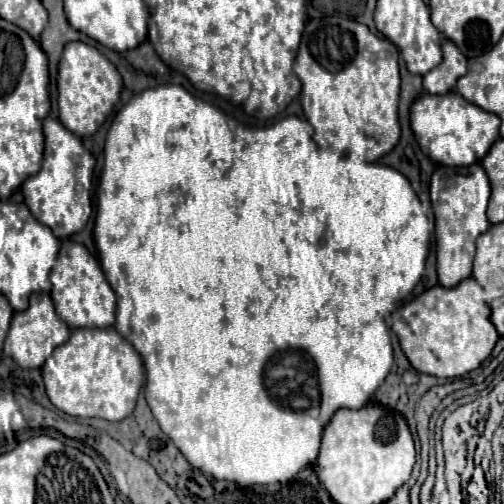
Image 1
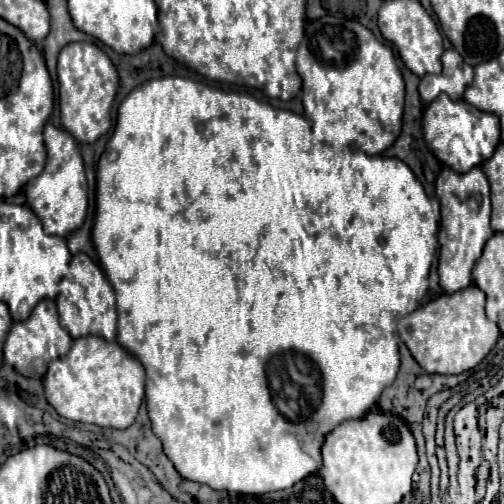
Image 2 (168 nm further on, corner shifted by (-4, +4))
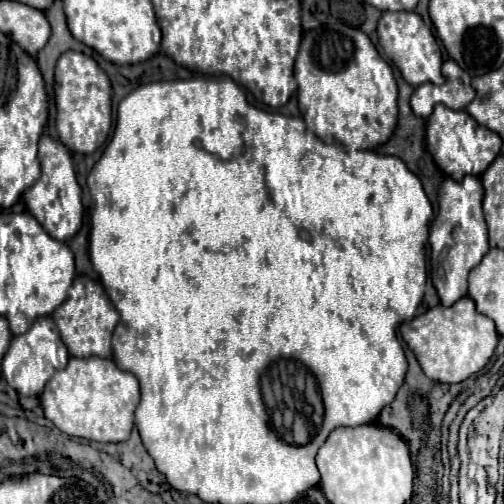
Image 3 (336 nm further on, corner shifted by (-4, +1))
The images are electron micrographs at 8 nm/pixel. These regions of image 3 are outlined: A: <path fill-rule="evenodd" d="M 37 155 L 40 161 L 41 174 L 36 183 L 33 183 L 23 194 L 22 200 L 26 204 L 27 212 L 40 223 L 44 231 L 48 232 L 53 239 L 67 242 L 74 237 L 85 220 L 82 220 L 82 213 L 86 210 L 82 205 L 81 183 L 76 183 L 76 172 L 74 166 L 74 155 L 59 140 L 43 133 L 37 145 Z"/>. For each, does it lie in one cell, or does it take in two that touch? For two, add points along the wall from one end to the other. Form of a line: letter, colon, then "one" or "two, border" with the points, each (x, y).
A: one

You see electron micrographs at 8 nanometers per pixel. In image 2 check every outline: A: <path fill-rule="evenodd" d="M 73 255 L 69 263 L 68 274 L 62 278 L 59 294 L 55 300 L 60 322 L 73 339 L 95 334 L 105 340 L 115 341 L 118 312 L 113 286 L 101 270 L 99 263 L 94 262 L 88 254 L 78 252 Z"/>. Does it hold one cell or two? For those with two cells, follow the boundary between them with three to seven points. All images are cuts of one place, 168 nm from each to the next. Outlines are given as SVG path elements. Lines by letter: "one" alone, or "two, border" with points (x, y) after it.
A: one

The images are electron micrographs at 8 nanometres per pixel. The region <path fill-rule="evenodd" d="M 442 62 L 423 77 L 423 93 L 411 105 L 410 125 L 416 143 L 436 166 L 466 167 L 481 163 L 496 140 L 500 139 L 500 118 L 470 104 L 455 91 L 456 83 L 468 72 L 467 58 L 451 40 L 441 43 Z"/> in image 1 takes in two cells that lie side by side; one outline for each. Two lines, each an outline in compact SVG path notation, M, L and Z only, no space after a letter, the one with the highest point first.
M442 40L441 49L442 62L423 77L425 93L433 96L455 91L458 80L468 72L466 56L451 40Z
M456 91L444 96L423 93L411 105L409 119L416 143L436 166L456 168L481 163L492 144L501 137L500 118L470 104Z

